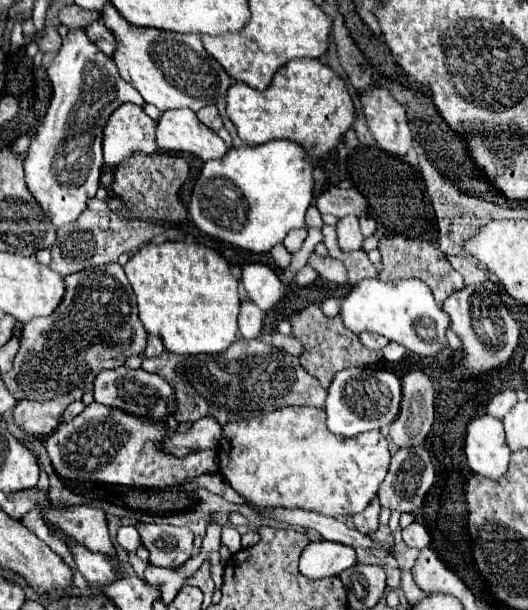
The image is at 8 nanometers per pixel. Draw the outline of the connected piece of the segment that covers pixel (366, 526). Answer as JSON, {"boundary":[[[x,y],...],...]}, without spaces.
{"boundary":[[[375,497],[363,513],[353,515],[355,527],[357,527],[361,533],[367,533],[367,535],[373,533],[373,531],[379,527],[379,513],[381,513],[381,505],[377,503],[377,497]]]}

